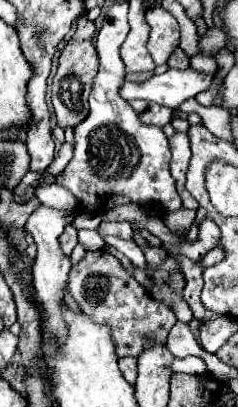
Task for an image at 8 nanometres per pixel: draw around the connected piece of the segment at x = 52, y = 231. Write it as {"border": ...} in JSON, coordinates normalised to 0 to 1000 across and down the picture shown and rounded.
{"border":[[[160,504],[118,543],[109,543],[109,568],[143,582],[151,602],[160,602],[160,627],[143,636],[143,705],[160,720],[160,735],[176,735],[176,754],[193,754],[193,769],[210,774],[210,784],[193,789],[193,808],[218,813],[244,833],[277,828],[277,794],[261,794],[261,764],[244,754],[244,744],[269,730],[269,705],[286,690],[286,666],[294,666],[294,631],[269,627],[269,617],[252,612],[244,582],[261,577],[269,558],[286,548],[303,548],[319,538],[328,518],[244,518],[244,514],[210,514],[193,504]]]}

